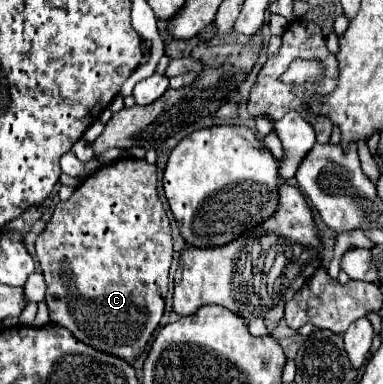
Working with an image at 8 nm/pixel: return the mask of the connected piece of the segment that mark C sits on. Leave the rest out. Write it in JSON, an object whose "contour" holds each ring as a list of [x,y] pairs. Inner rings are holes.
{"contour":[[[119,158],[113,164],[105,164],[99,170],[91,172],[73,192],[73,196],[65,202],[59,202],[47,228],[37,236],[37,258],[47,282],[47,294],[45,294],[45,304],[49,308],[49,318],[51,322],[67,328],[77,340],[85,342],[91,348],[97,348],[99,352],[111,354],[111,356],[119,356],[121,360],[129,360],[133,362],[135,358],[139,358],[153,334],[153,330],[157,328],[161,316],[163,316],[163,308],[165,308],[165,296],[167,296],[167,276],[169,276],[169,266],[171,266],[171,258],[173,258],[173,238],[171,238],[171,226],[169,226],[169,218],[165,214],[165,208],[157,196],[157,168],[155,164],[147,164],[145,160],[133,160],[133,158]]]}

